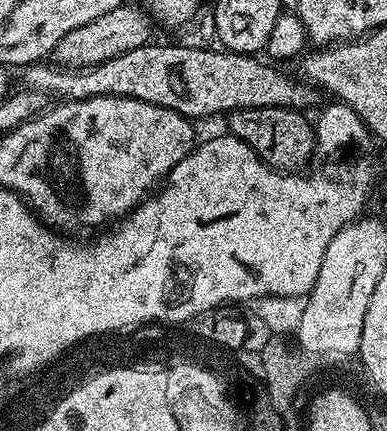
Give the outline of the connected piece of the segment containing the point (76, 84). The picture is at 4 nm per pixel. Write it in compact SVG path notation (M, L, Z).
M152 41L150 43L146 43L146 45L141 49L129 49L129 53L121 53L121 57L113 57L109 61L105 61L96 67L72 69L70 67L58 66L51 61L31 63L22 68L22 86L33 91L40 91L41 93L45 93L48 95L48 97L64 97L69 101L72 99L92 99L98 95L116 95L117 97L125 97L126 99L140 99L146 103L152 103L158 107L164 107L170 111L175 111L179 115L185 115L192 121L203 119L206 117L206 115L219 115L222 113L222 111L224 111L224 113L230 113L232 111L248 111L249 109L257 109L258 107L294 107L297 111L306 112L308 110L307 107L313 106L314 103L319 99L320 92L316 90L312 84L306 81L298 81L299 83L294 83L294 81L291 80L285 72L278 71L278 69L275 68L278 66L272 65L270 62L264 61L262 58L259 60L259 57L256 57L255 55L239 55L235 51L228 51L226 49L218 50L219 51L206 51L206 49L203 47L166 47L166 45L163 43Z

